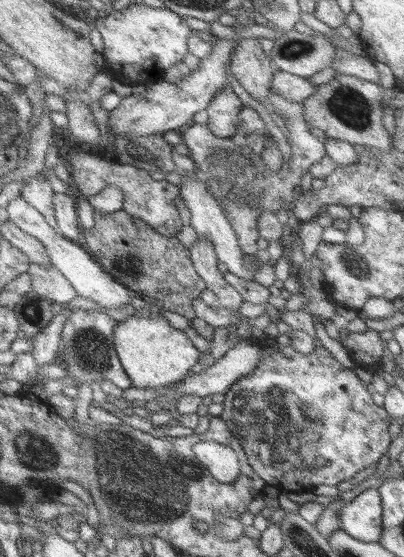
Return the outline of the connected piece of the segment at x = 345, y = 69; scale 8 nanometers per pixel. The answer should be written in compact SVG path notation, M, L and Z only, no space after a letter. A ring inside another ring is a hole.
M338 47L330 67L339 74L363 78L364 81L371 81L380 85L377 67L375 67L374 62L371 62L369 57L351 54L345 49Z

